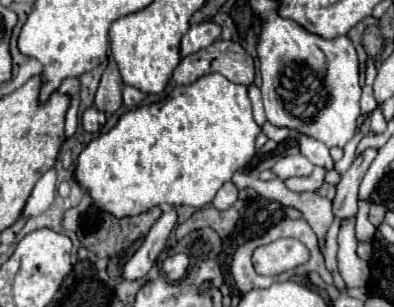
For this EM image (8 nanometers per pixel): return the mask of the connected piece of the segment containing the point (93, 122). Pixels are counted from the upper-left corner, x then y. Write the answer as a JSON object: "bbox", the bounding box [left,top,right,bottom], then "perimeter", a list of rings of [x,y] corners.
{"bbox":[82,107,100,133],"perimeter":[[[88,107],[88,109],[84,111],[84,115],[82,115],[82,127],[84,127],[86,131],[90,131],[90,133],[100,131],[100,113],[98,113],[98,109]]]}

